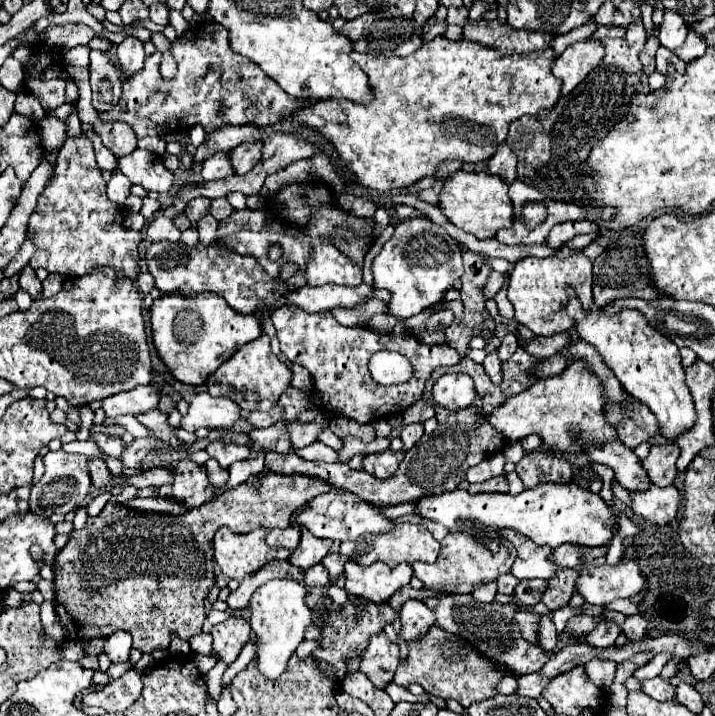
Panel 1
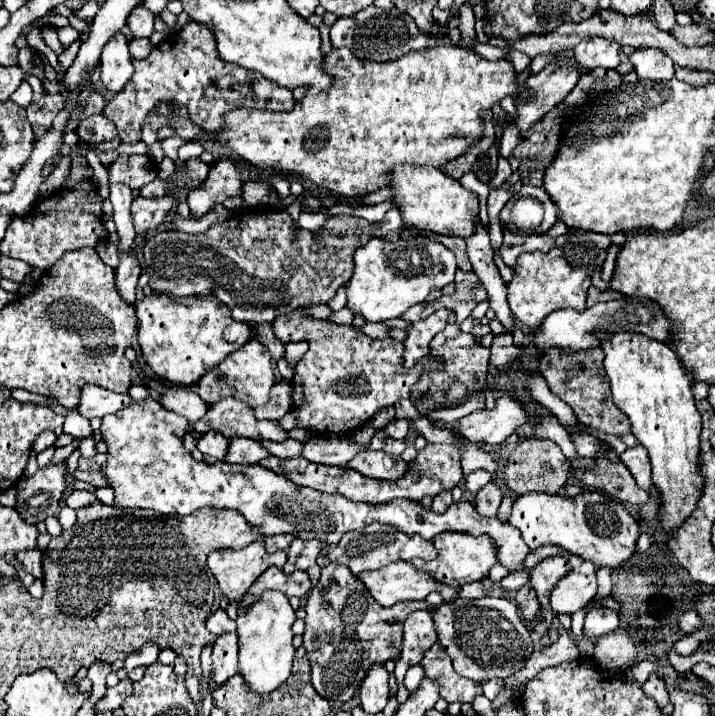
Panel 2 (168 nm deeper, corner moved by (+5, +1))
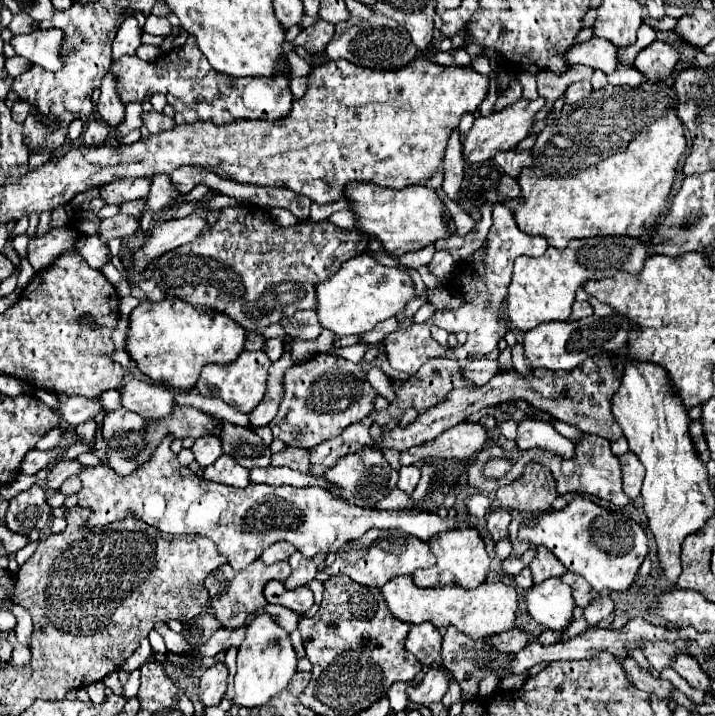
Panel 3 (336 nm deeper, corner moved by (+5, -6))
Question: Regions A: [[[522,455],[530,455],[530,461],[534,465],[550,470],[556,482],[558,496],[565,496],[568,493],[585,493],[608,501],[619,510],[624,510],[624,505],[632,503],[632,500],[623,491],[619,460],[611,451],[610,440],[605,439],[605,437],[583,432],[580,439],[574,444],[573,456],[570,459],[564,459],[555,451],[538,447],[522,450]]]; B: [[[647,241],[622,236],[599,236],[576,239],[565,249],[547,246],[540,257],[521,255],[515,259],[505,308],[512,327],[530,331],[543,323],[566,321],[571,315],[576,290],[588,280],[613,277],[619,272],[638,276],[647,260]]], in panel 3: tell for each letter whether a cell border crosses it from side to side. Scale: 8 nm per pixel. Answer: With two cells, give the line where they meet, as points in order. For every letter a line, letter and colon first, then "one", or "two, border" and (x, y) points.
A: one
B: one

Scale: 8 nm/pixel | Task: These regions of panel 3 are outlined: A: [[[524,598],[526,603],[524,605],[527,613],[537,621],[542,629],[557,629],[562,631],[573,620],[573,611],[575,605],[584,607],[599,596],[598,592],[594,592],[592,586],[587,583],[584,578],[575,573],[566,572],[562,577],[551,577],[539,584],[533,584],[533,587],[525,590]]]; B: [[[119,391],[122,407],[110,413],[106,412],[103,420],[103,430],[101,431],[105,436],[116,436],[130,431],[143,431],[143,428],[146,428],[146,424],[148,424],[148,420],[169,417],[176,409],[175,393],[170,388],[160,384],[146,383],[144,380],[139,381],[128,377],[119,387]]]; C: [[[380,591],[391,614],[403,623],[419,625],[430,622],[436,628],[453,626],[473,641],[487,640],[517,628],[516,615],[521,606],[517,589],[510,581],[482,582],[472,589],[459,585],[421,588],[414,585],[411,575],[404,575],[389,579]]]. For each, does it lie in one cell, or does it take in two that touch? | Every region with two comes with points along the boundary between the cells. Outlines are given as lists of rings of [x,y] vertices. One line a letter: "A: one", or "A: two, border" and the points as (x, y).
A: two, border (558, 578), (571, 589), (571, 597), (575, 604)
B: two, border (122, 407), (137, 412), (147, 420)
C: one

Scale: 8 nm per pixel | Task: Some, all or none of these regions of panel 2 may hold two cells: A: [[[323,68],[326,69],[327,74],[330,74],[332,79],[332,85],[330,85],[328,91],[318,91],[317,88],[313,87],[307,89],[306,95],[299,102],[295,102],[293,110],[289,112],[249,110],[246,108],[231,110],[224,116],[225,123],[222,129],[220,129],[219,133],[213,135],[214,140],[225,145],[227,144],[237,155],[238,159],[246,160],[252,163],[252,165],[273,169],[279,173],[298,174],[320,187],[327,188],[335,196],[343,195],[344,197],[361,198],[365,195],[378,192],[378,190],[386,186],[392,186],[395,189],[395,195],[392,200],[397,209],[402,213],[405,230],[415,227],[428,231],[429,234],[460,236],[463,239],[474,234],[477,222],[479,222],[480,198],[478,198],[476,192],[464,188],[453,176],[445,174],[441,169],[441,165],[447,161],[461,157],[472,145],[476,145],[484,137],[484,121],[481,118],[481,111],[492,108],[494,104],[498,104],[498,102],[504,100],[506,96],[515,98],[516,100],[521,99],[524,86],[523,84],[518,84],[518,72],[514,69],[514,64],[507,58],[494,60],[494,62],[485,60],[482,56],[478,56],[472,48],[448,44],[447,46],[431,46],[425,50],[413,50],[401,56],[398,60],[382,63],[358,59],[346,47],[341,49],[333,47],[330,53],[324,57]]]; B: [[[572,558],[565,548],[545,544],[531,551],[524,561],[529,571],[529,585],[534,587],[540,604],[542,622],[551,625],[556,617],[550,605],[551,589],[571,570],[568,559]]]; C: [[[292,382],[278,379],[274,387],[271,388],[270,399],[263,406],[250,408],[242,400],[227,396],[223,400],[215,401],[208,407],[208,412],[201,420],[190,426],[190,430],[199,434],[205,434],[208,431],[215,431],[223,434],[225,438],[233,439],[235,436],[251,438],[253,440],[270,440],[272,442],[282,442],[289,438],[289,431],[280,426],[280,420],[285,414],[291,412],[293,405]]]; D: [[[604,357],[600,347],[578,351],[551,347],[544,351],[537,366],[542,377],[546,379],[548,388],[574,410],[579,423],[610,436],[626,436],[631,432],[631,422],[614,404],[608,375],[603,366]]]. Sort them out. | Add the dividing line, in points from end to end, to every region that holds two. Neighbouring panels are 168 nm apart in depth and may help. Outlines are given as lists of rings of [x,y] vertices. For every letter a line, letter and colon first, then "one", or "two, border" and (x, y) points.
A: two, border (440, 167), (417, 166), (409, 163), (398, 164), (388, 173), (391, 185)
B: two, border (567, 559), (561, 555), (553, 555), (542, 559), (529, 571)
C: two, border (253, 409), (253, 415), (258, 419), (276, 419), (278, 421)
D: one

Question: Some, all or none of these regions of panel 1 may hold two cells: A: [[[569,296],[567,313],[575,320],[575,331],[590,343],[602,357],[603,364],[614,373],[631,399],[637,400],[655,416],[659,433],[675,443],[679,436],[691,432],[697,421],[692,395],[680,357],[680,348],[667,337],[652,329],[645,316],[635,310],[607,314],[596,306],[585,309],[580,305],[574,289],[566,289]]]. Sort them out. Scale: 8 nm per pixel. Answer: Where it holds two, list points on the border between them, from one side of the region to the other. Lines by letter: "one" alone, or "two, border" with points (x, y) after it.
A: one

